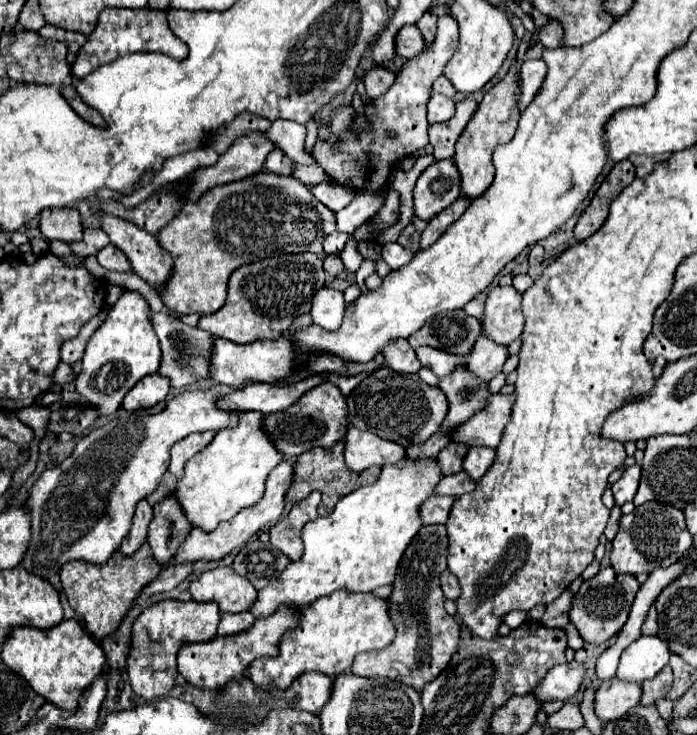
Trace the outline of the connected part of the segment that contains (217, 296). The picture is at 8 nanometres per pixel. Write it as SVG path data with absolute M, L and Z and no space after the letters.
M258 173L254 177L248 177L248 179L242 179L236 183L214 187L214 189L206 191L196 203L186 201L180 215L176 219L172 219L172 223L168 223L158 233L158 243L174 259L174 269L172 269L168 281L158 289L158 295L170 311L176 311L180 315L216 313L226 301L226 285L228 285L228 277L234 269L238 269L240 265L248 265L252 261L276 257L282 253L312 251L312 253L320 255L320 259L326 259L322 241L324 241L324 237L328 237L334 231L336 231L334 213L326 205L322 205L302 181L298 181L294 177Z

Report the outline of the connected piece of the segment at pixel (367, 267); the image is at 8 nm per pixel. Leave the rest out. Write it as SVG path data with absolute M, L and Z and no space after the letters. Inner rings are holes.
M364 260L355 273L357 284L359 285L362 293L367 293L369 291L364 282L366 277L372 273L375 273L375 262L372 260Z

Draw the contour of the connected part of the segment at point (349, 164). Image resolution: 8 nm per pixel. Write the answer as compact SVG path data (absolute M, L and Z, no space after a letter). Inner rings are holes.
M444 15L438 19L438 33L426 51L416 55L412 61L408 61L402 71L396 77L396 83L390 87L386 95L372 101L372 105L366 105L366 117L372 123L372 133L360 133L360 135L338 135L346 131L346 125L350 123L354 109L342 107L332 113L330 129L332 137L328 141L316 141L316 147L312 151L312 157L318 161L318 165L324 167L324 171L340 185L348 185L356 191L380 191L388 185L392 163L396 163L398 157L416 153L418 149L424 149L428 145L428 121L426 121L426 103L430 99L432 83L436 77L442 75L442 67L448 63L452 53L456 51L456 39L458 39L458 25L450 15ZM388 133L394 133L396 137L388 137Z

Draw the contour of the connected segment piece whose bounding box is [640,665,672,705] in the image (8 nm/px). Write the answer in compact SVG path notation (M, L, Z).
M666 665L654 679L642 683L642 699L640 705L652 705L656 699L666 697L672 685L672 669Z

